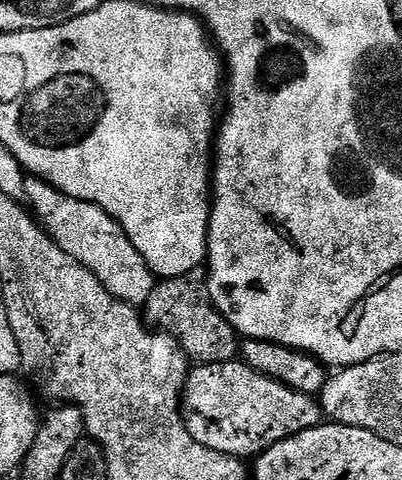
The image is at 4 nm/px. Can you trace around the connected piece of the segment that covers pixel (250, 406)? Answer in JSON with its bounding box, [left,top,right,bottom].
[183,358,324,458]

